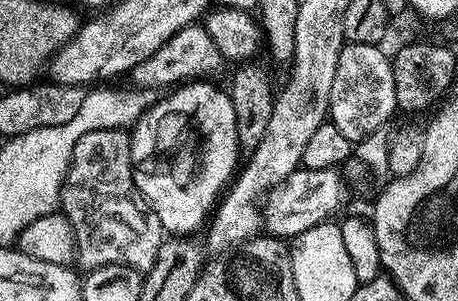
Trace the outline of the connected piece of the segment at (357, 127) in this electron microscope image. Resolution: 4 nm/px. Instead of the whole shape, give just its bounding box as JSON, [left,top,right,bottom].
[328,43,398,141]

